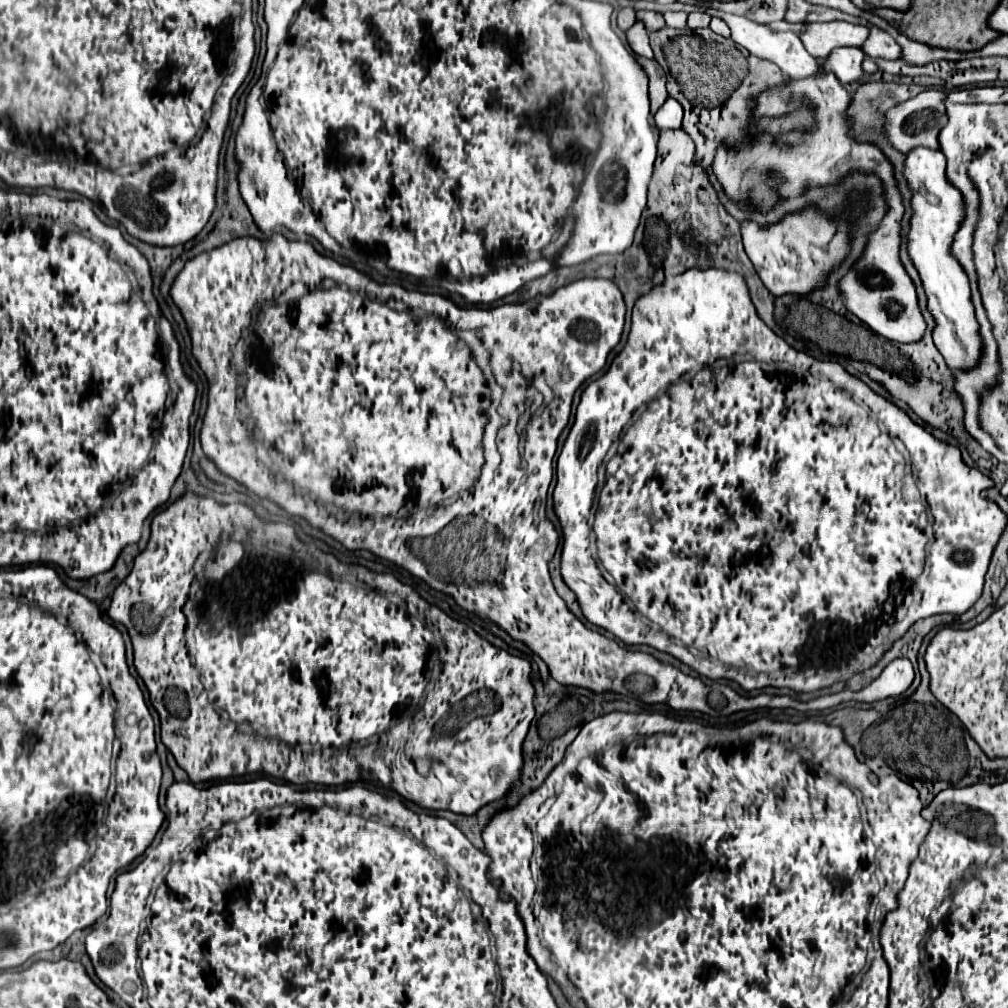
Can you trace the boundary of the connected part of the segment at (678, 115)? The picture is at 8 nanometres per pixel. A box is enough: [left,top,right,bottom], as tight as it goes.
[654,97,682,129]

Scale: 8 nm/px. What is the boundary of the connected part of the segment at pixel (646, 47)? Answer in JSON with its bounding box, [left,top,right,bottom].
[626,21,652,59]

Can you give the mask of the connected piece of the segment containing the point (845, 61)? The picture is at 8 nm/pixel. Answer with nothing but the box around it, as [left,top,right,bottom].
[822,47,864,83]

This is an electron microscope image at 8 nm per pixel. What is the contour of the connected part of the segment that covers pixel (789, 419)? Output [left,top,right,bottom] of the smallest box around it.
[552,269,1006,693]

